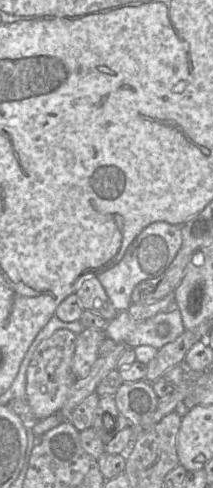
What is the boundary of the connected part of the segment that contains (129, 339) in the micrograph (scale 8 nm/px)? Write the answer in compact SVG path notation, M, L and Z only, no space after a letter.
M179 309L158 313L145 320L135 320L128 311L122 311L108 322L106 337L117 344L133 349L140 345L149 345L160 349L176 340L186 330Z

